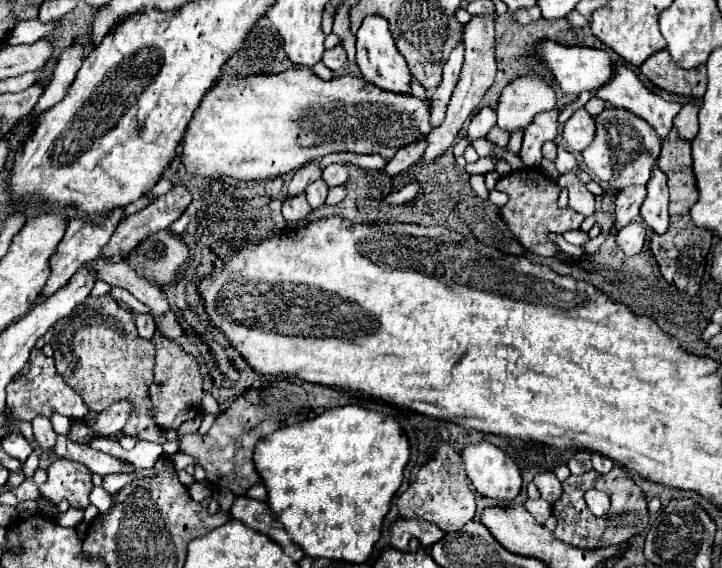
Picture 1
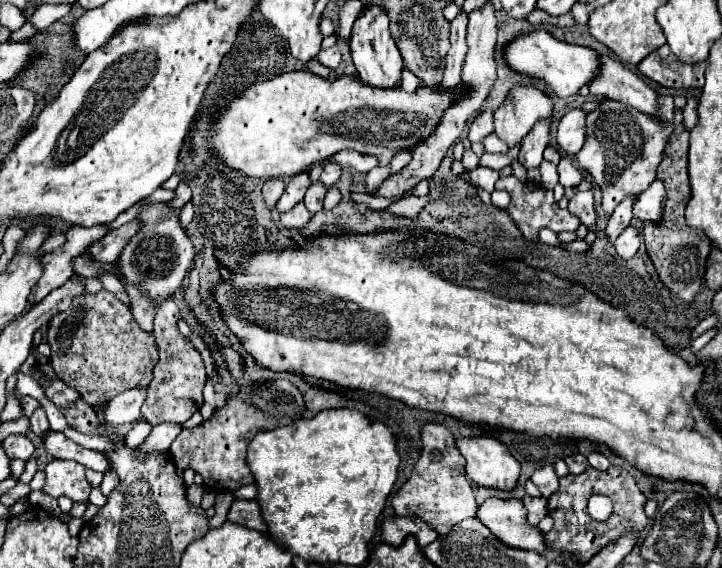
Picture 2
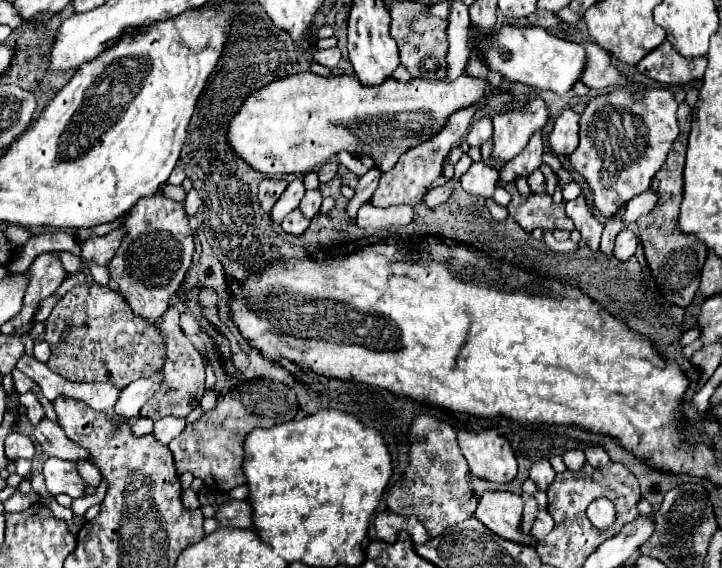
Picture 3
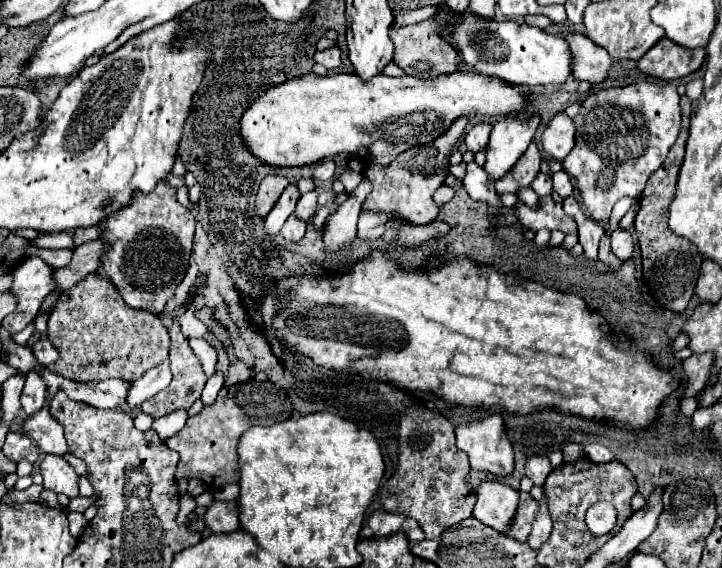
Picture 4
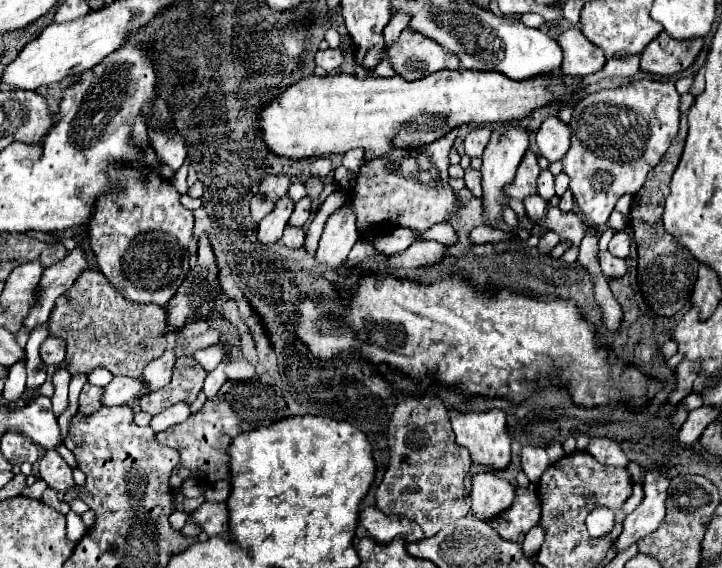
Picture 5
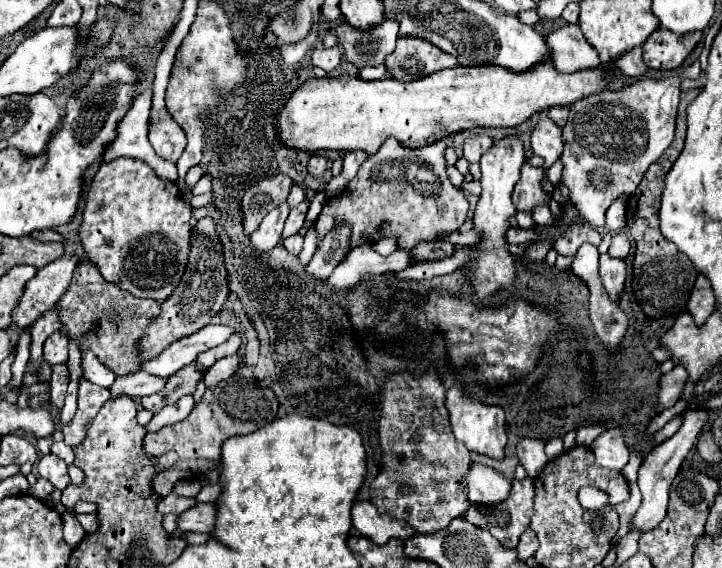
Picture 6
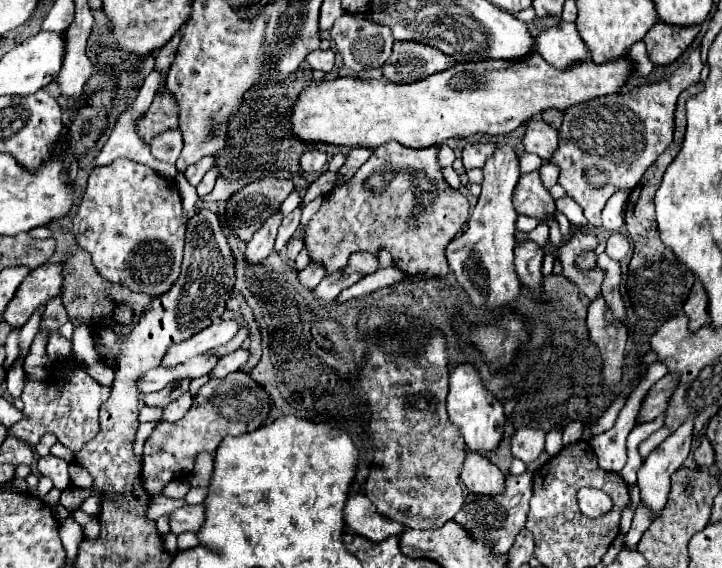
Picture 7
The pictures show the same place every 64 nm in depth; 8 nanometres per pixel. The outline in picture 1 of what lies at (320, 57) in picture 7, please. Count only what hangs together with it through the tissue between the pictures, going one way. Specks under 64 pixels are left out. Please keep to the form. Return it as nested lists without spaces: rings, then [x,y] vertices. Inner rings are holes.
[[[338,44],[338,46],[334,46],[332,50],[326,50],[326,52],[324,52],[322,62],[324,62],[330,70],[338,70],[338,68],[342,68],[342,64],[346,62],[346,50]]]

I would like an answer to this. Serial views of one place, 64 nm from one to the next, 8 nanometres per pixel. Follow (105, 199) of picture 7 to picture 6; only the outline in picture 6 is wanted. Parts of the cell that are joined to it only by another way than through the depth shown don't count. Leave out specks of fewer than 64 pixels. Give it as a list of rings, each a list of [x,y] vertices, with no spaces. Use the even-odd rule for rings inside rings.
[[[116,158],[108,164],[100,164],[98,172],[90,180],[90,190],[86,194],[78,238],[82,242],[86,256],[92,264],[96,264],[104,280],[116,284],[118,288],[130,292],[136,298],[152,298],[156,302],[162,302],[178,286],[186,268],[186,254],[190,248],[192,228],[190,216],[190,206],[184,202],[176,182],[158,178],[154,170],[140,160]]]

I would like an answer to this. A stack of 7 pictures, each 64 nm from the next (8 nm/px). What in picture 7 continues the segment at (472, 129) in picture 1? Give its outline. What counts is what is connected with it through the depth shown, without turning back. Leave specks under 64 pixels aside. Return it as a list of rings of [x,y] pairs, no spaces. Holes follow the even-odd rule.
[[[466,144],[462,150],[464,168],[466,170],[484,168],[484,160],[488,160],[488,156],[492,156],[494,150],[496,150],[494,144]]]

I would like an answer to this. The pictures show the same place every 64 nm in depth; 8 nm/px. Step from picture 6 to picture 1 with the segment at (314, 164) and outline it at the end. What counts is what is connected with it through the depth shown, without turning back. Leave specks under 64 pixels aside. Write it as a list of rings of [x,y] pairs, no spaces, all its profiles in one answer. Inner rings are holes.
[[[330,164],[322,172],[322,180],[328,186],[340,186],[340,184],[344,184],[348,180],[348,166],[346,164]]]

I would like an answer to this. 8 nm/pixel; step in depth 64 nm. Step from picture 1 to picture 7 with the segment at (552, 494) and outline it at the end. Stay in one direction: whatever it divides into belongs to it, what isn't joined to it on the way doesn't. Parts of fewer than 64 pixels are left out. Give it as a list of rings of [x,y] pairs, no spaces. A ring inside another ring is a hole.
[[[518,428],[510,440],[510,452],[514,458],[520,458],[524,464],[530,464],[544,450],[546,432],[540,428]]]

